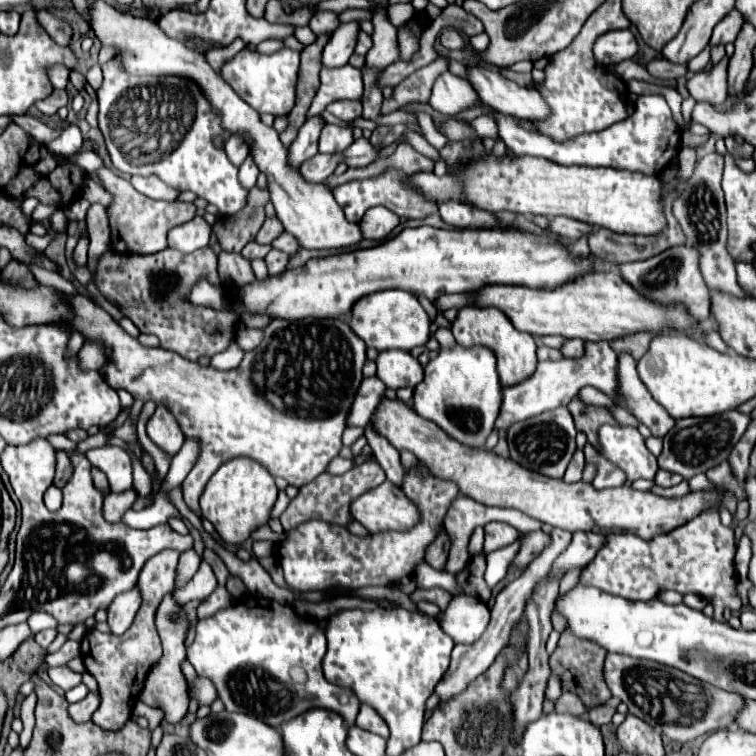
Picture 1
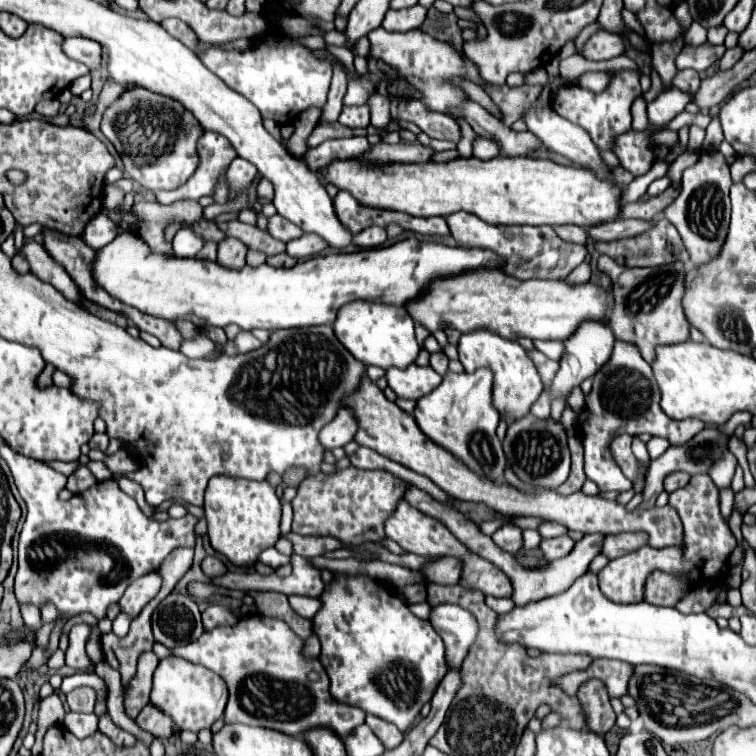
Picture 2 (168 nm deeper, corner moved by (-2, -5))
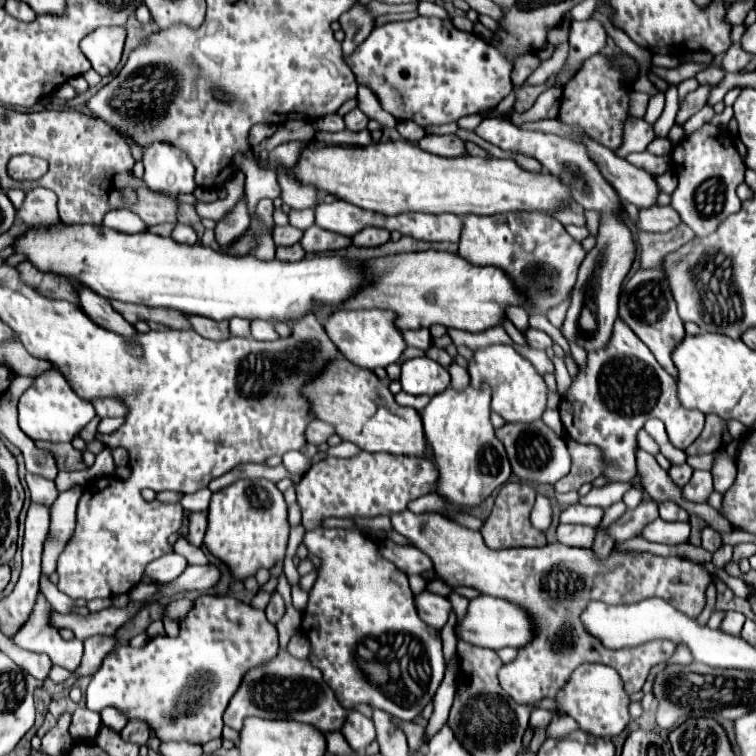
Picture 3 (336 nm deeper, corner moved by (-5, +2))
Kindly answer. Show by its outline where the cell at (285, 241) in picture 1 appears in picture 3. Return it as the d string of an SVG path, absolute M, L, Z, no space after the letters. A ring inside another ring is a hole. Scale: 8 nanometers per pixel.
M311 226L305 230L301 244L305 252L325 252L325 250L341 250L347 248L353 240L349 236L341 236L329 230L321 230L317 226Z

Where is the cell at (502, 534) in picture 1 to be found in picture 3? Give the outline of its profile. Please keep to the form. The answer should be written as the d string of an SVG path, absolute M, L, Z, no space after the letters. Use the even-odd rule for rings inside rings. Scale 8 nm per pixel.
M519 482L503 484L503 488L499 490L499 494L495 498L495 506L493 506L489 518L479 528L485 544L493 550L517 548L517 546L545 546L547 544L545 532L533 528L529 522L529 514L531 514L533 504L535 504L535 488L533 486L519 484Z

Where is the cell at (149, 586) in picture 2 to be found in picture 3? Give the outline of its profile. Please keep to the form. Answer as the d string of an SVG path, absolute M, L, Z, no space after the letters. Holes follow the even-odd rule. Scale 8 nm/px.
M169 552L167 556L161 556L159 560L151 562L147 566L145 574L151 576L153 580L157 580L159 584L163 584L163 582L175 580L185 568L187 568L187 560L177 552Z

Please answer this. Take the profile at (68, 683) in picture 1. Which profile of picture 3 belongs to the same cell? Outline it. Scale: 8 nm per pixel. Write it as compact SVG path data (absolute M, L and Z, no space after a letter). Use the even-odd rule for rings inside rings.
M203 594L193 600L193 608L187 618L179 622L179 634L175 638L155 636L141 648L121 646L109 652L87 688L87 708L93 712L101 712L103 708L117 708L127 716L127 720L147 722L161 742L205 744L221 736L223 712L233 694L239 690L245 672L273 660L277 652L277 628L265 618L263 610L231 596Z

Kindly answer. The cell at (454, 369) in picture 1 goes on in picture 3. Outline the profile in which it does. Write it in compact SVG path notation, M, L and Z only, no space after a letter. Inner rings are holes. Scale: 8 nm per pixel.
M469 386L463 392L447 388L445 392L433 396L421 412L425 438L431 446L431 454L439 472L435 494L439 494L447 504L453 504L457 512L481 506L481 502L485 502L493 490L503 486L511 476L505 448L497 440L489 422L489 402L491 390L485 386L479 390Z

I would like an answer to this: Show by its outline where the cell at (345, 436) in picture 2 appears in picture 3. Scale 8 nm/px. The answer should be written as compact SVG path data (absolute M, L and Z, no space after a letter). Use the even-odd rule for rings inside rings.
M315 420L315 422L311 422L309 428L305 430L305 440L307 440L309 444L315 444L315 446L317 446L317 444L327 442L327 438L329 438L331 434L335 434L333 428L331 428L331 424L323 424L321 420Z

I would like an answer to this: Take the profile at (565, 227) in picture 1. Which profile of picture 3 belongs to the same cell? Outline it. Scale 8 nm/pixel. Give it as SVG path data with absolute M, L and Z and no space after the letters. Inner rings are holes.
M653 206L653 208L641 210L637 230L669 232L679 224L681 224L681 216L677 214L675 208L671 208L671 206Z

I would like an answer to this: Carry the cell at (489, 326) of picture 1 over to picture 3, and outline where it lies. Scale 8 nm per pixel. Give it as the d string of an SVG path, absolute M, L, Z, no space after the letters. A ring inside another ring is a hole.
M491 346L475 350L473 360L469 360L469 376L473 388L479 388L481 384L487 384L491 388L491 410L509 424L531 424L539 420L547 408L547 384L543 376L539 376L533 364L529 364L529 360L523 360L523 356L519 356L511 346Z

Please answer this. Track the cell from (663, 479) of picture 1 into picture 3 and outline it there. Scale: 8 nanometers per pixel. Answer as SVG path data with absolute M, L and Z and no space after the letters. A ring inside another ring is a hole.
M689 464L671 466L671 470L669 470L669 476L671 476L671 480L673 480L677 486L685 486L685 484L689 482L691 474L693 474L693 468L691 468Z

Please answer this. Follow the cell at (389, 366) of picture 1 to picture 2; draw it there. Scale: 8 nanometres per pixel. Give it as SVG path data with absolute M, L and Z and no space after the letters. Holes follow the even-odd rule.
M416 363L408 365L406 369L390 367L386 369L388 387L404 399L420 399L428 391L436 389L440 385L440 375L432 367L418 367Z

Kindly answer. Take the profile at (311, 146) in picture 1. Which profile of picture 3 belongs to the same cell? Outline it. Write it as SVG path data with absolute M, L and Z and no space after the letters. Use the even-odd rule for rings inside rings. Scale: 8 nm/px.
M357 2L347 14L343 14L339 18L339 24L345 32L345 40L343 40L343 54L351 54L375 28L375 18L371 16L371 12L367 10L365 4Z

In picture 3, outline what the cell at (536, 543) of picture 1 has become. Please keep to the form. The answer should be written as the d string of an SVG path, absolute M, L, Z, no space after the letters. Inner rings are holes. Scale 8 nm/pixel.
M559 524L557 540L567 544L567 546L591 548L593 540L595 540L595 528L593 526L581 526L581 524Z

